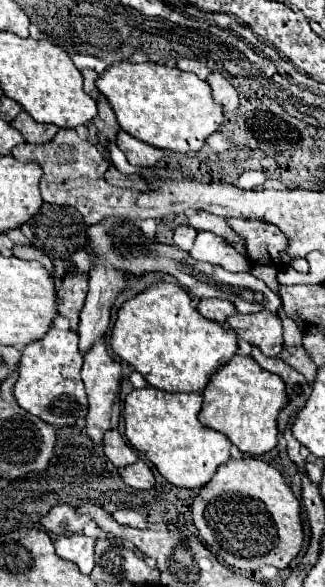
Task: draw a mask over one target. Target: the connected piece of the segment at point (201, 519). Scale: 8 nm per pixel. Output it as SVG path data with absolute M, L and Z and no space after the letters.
M255 457L229 459L219 465L211 481L193 499L191 513L209 551L237 571L255 571L263 565L285 569L303 543L299 501L283 475Z

